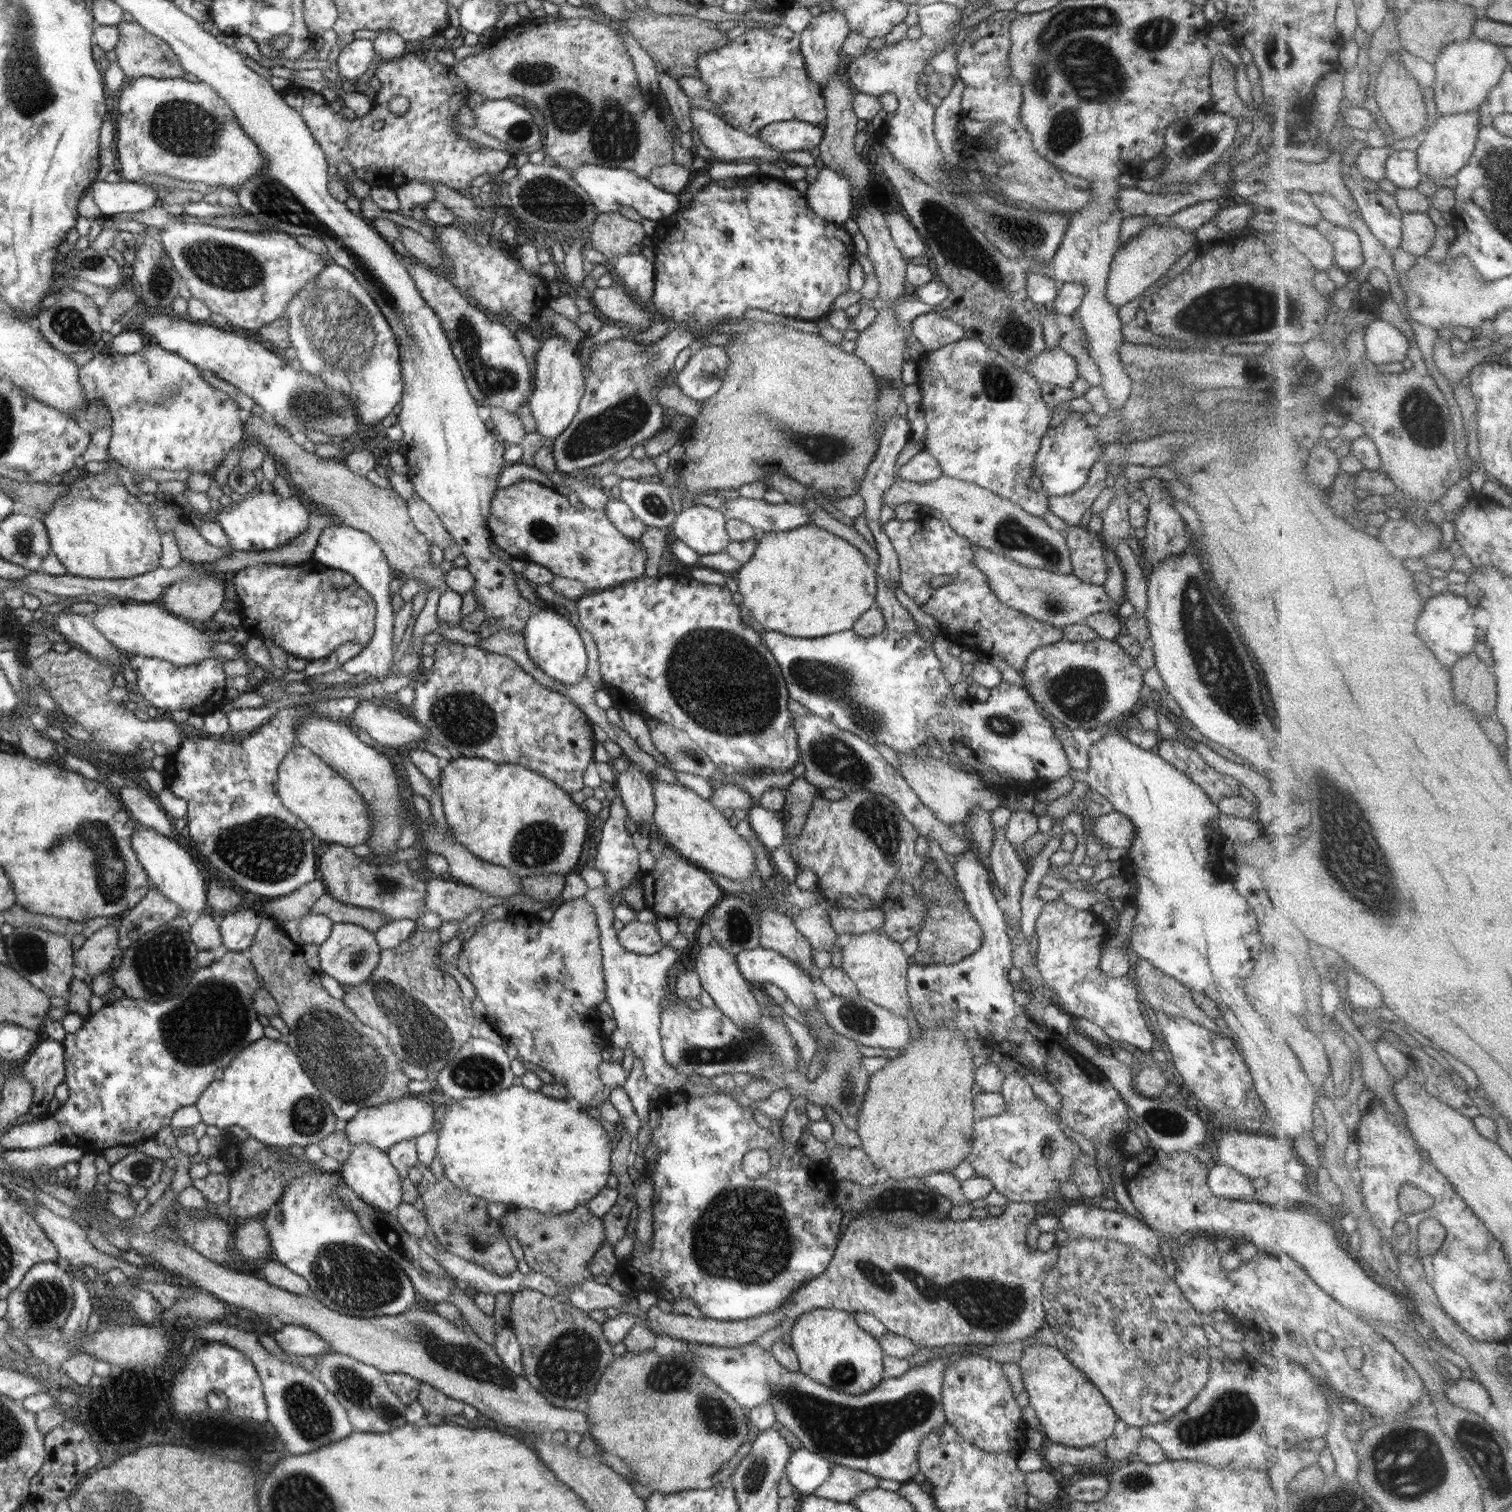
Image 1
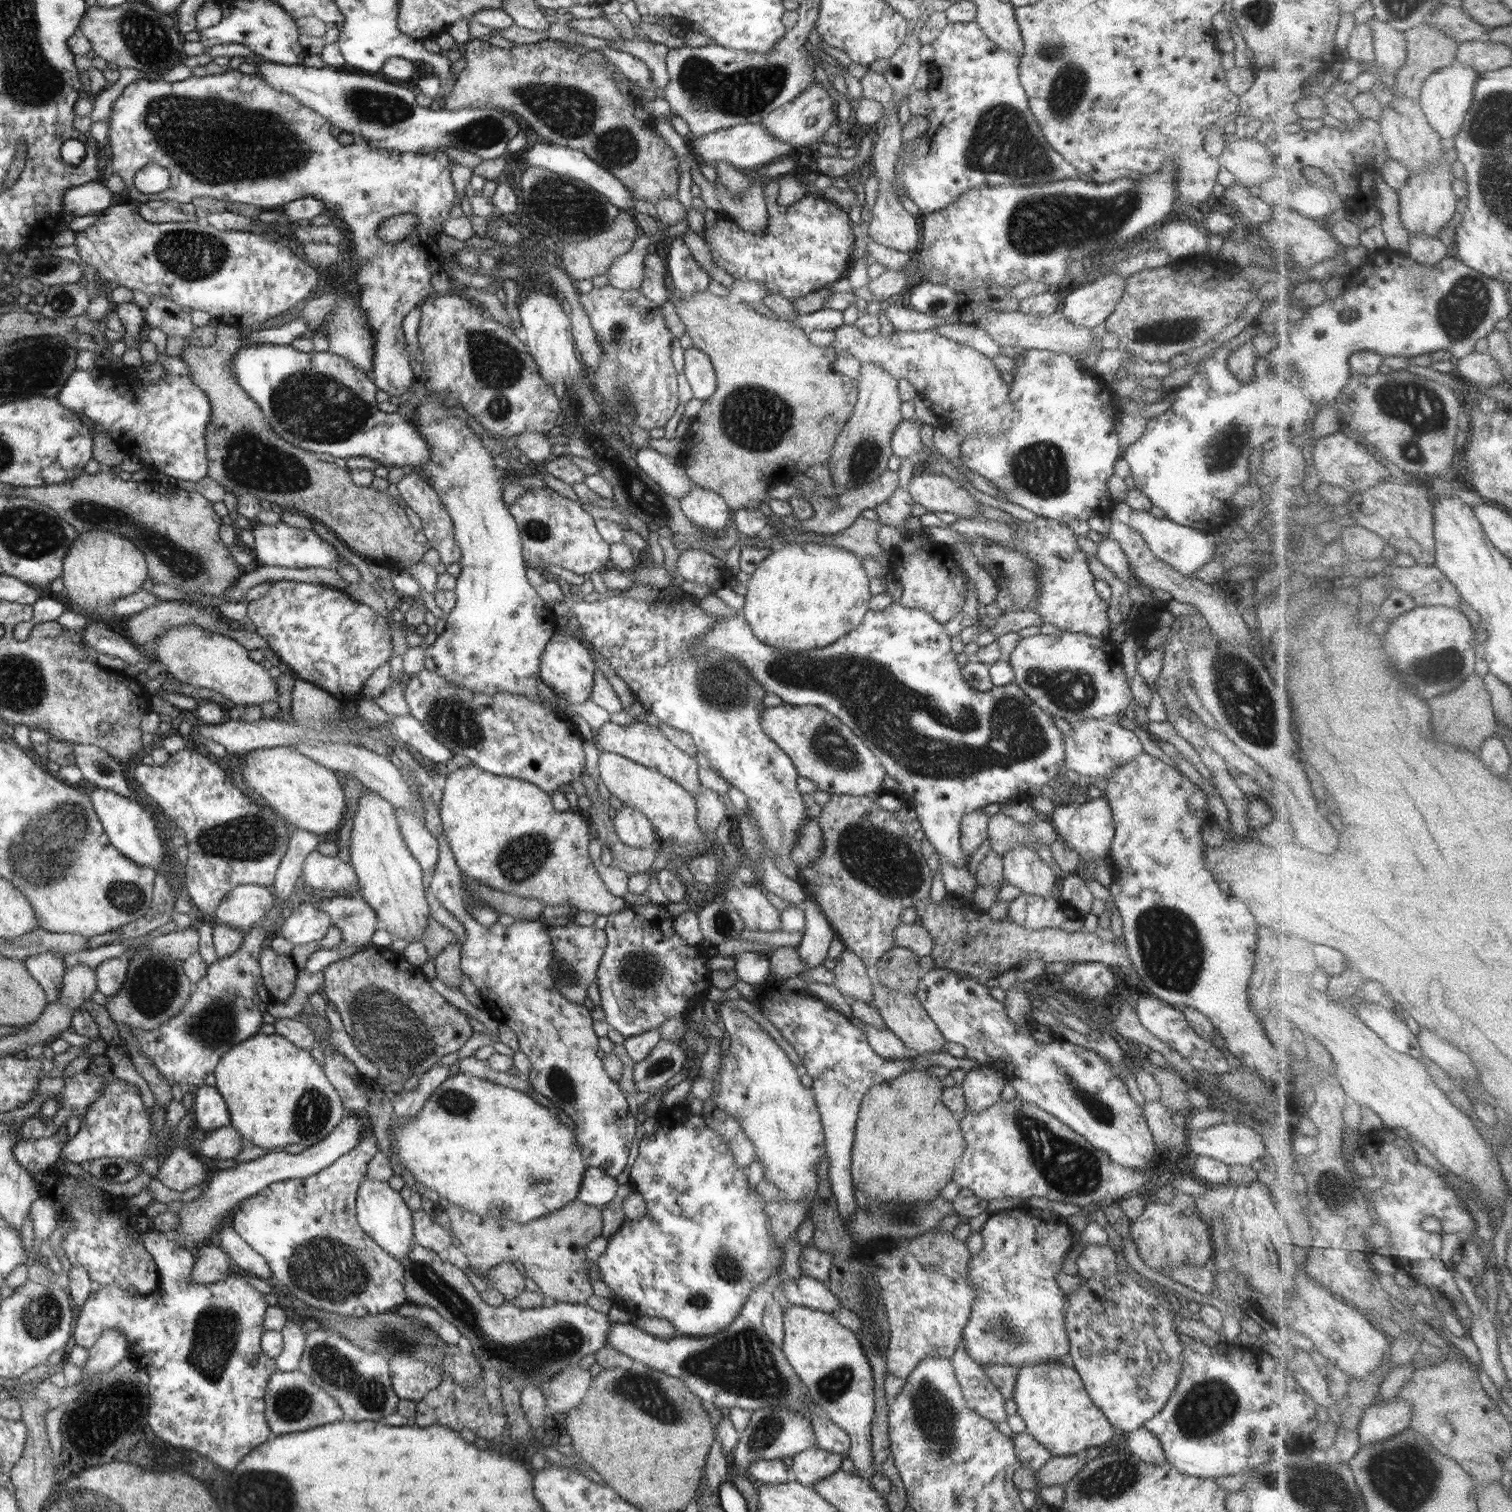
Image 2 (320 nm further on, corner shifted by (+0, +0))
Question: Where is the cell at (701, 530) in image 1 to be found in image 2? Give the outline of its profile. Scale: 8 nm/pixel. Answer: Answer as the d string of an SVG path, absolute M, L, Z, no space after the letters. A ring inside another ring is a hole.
M697 485L680 500L680 508L695 525L717 533L726 530L731 517L731 509L716 492Z

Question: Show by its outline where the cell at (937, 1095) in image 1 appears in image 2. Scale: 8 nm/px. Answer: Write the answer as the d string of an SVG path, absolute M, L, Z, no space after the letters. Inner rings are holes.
M909 1070L896 1078L891 1078L886 1082L879 1082L868 1089L863 1096L861 1108L859 1109L857 1123L855 1126L855 1137L851 1152L851 1177L853 1178L853 1186L862 1191L866 1196L872 1196L878 1202L895 1202L896 1204L904 1204L905 1202L914 1201L934 1201L941 1194L942 1189L948 1182L953 1180L953 1174L959 1165L962 1153L966 1148L964 1135L960 1128L960 1116L946 1108L942 1102L941 1094L943 1091L940 1078L927 1073L926 1070Z

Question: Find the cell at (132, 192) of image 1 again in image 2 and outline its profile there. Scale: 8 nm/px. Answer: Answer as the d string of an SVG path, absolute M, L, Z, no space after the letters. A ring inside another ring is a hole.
M98 180L68 190L64 196L62 214L72 212L74 216L100 214L112 206L116 195Z

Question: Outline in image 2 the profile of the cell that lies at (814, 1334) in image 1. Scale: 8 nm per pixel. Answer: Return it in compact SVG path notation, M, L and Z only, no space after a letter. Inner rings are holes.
M793 1305L783 1311L784 1338L781 1349L790 1366L807 1386L810 1400L820 1406L834 1424L850 1436L853 1474L870 1481L877 1473L871 1450L871 1427L875 1416L873 1372L854 1331L842 1326L832 1314Z

